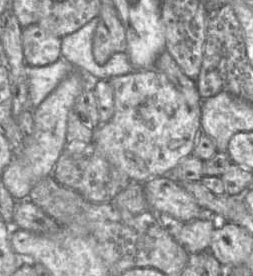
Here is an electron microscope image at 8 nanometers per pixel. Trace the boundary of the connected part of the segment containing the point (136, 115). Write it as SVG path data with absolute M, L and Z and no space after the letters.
M157 69L141 70L126 75L115 76L107 79L107 81L113 89L115 112L110 121L101 124L95 129L95 145L97 150L109 163L127 175L131 181L144 183L153 177L163 176L167 171L173 169L183 158L192 155L196 138L198 134L202 133L200 120L201 103L203 99L200 97L198 90L188 90L187 92L179 91L168 80L167 76Z

